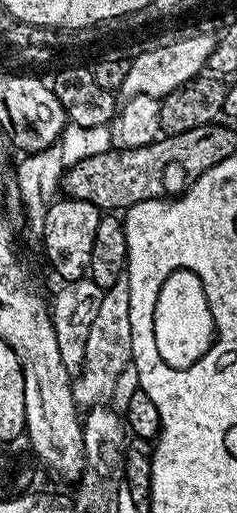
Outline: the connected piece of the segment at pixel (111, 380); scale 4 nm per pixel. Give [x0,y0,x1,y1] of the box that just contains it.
[72,276,132,407]

